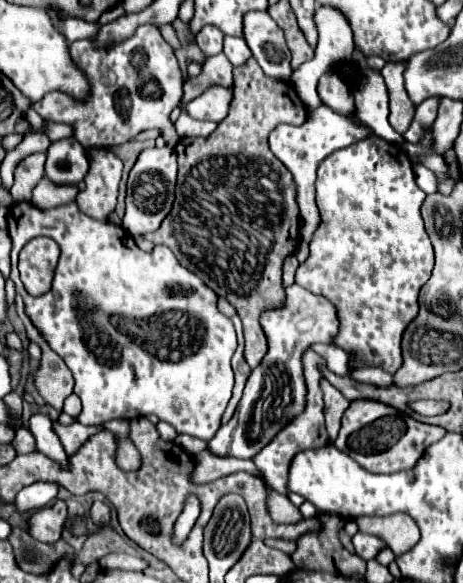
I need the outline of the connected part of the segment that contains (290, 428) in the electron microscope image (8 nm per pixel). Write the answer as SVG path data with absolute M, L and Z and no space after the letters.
M307 351L305 357L303 357L303 363L305 363L305 381L307 381L307 407L301 415L297 415L271 443L269 447L263 447L255 457L253 457L253 463L255 467L259 469L259 473L263 475L265 483L279 491L281 495L287 497L287 489L285 489L285 483L287 483L287 473L289 473L289 463L293 461L293 455L297 455L297 451L305 451L305 449L313 449L313 447L325 447L329 443L329 433L325 429L325 419L323 419L323 393L321 393L321 387L319 387L319 381L321 381L321 373L319 373L319 365L323 365L325 361L315 355L313 351Z

